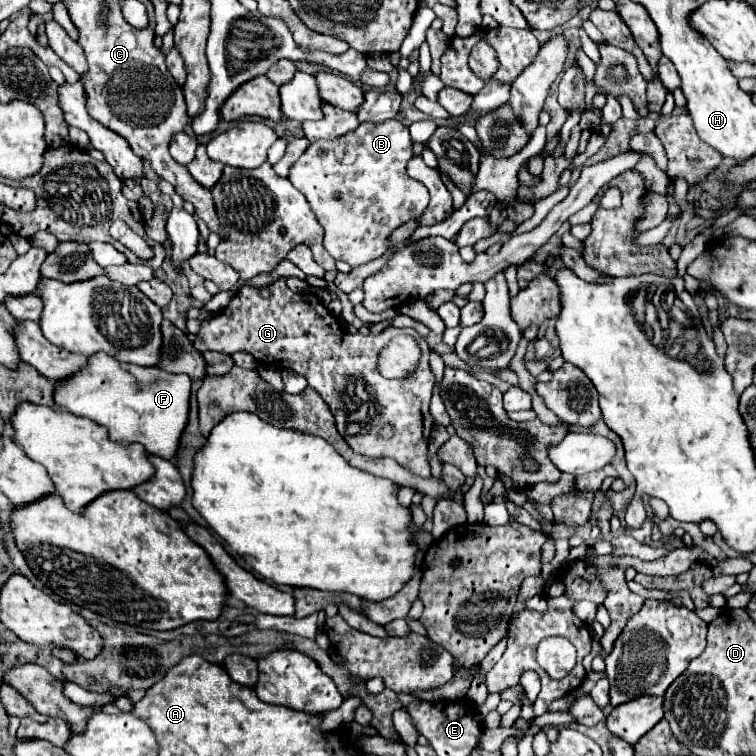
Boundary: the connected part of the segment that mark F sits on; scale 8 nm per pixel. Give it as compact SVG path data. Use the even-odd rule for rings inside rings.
M98 352L88 358L86 368L82 368L78 374L70 376L68 380L60 382L60 386L56 386L56 406L106 426L110 430L110 436L116 442L124 442L124 446L138 442L150 454L174 460L180 448L182 432L188 422L188 412L190 412L190 378L186 374L170 374L156 366L144 368L136 364L126 364L104 352Z

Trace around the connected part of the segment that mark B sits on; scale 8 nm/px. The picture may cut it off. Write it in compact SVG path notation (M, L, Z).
M398 120L386 122L362 122L354 132L336 138L312 142L308 150L292 164L288 180L310 202L324 228L324 248L336 260L344 260L350 266L368 264L386 254L388 236L412 218L418 218L428 206L428 190L406 174L406 164L414 156L408 128Z

